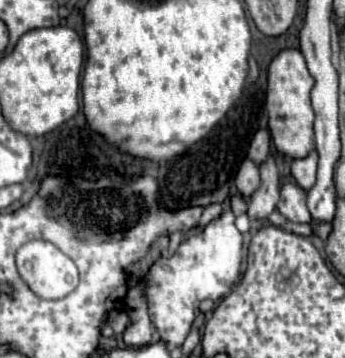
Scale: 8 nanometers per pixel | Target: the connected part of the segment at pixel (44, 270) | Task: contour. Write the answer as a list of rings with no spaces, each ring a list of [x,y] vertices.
[[[30,241],[22,245],[16,253],[16,267],[26,285],[44,299],[60,299],[76,289],[78,285],[78,269],[70,257],[66,257],[56,245],[46,241]]]

